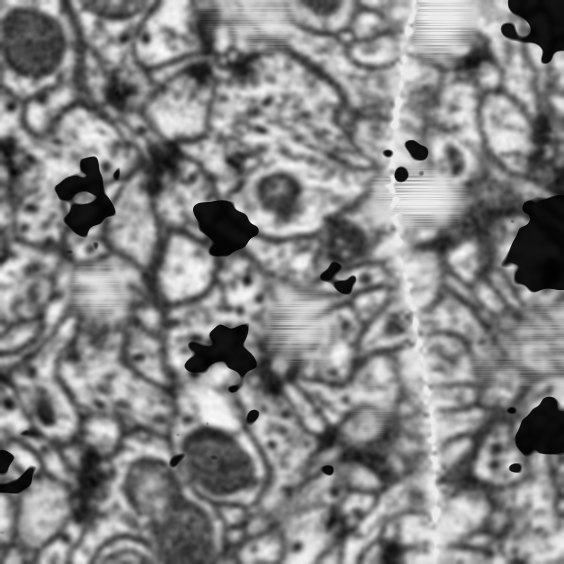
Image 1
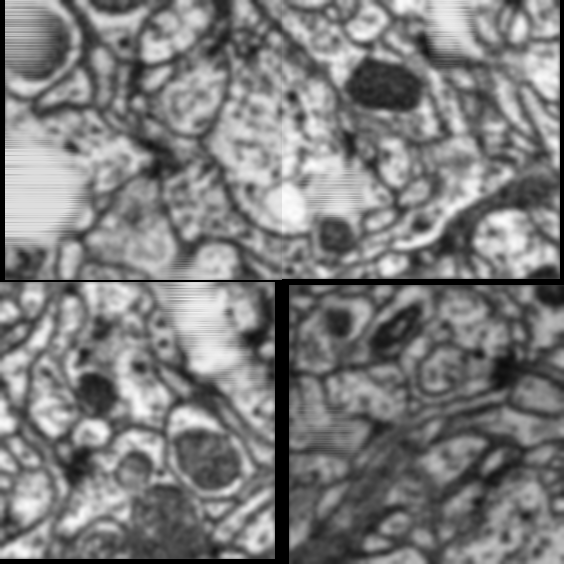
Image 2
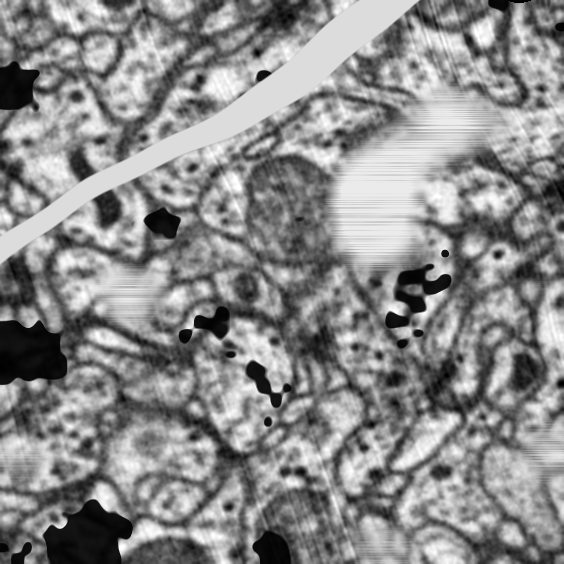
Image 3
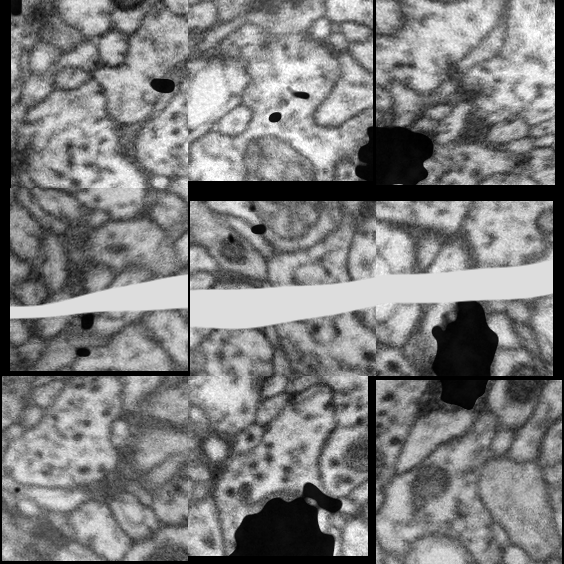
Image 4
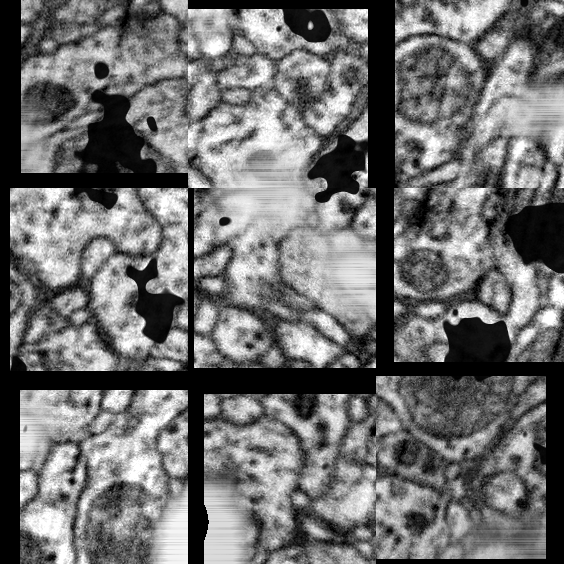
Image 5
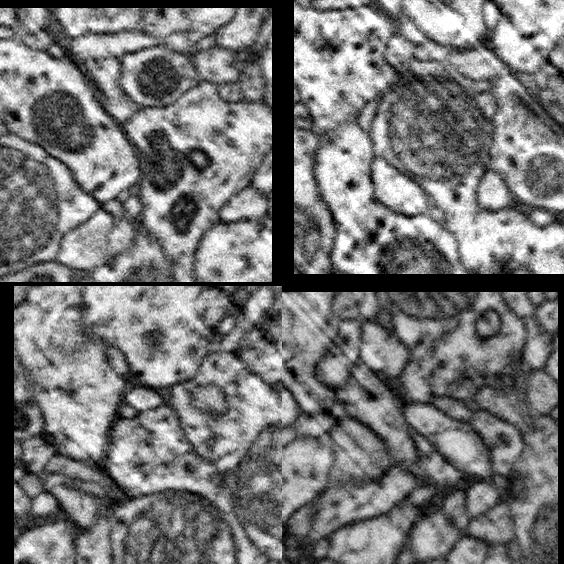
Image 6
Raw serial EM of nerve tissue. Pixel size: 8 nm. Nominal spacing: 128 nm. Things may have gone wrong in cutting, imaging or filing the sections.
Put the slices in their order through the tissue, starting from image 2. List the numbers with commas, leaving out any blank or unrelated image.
2, 1, 4, 3, 5, 6

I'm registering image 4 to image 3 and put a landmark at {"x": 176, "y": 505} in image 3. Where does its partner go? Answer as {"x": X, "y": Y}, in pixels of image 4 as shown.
{"x": 179, "y": 501}

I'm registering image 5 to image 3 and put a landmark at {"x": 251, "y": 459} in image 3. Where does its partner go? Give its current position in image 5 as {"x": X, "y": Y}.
{"x": 72, "y": 451}

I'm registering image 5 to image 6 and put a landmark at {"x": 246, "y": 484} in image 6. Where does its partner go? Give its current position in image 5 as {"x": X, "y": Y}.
{"x": 504, "y": 382}

